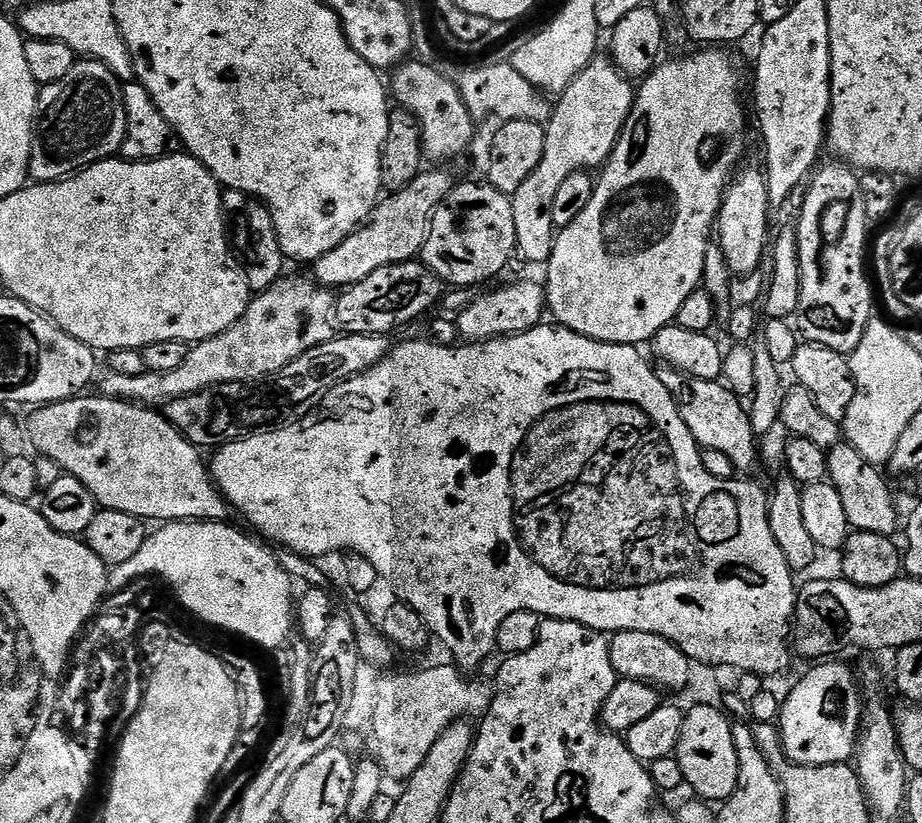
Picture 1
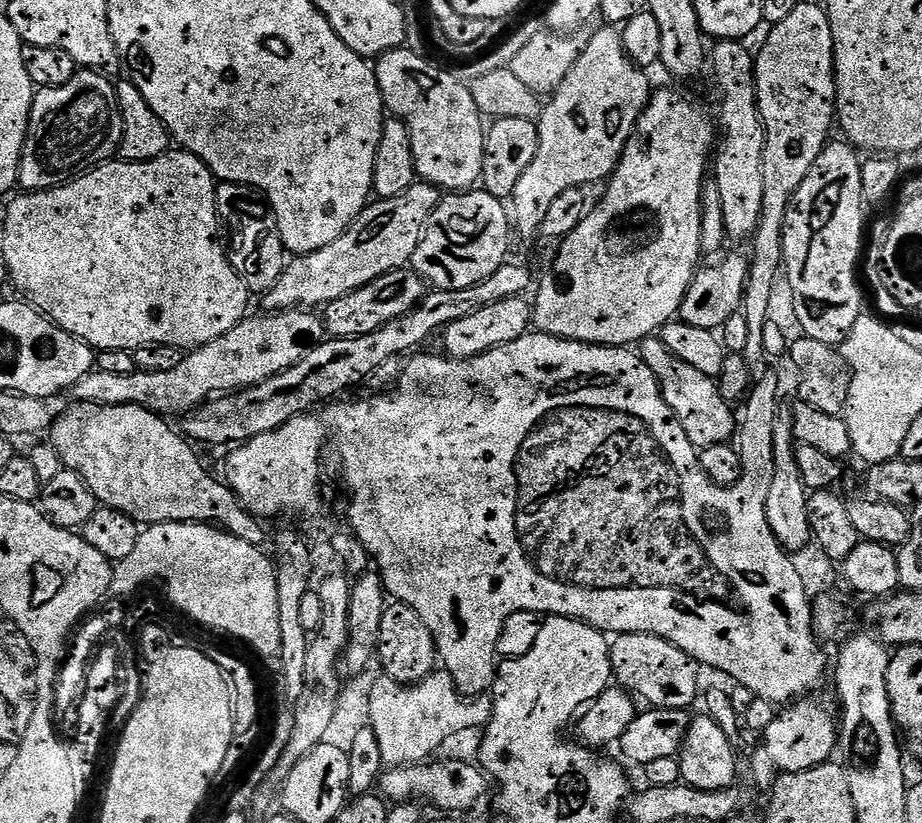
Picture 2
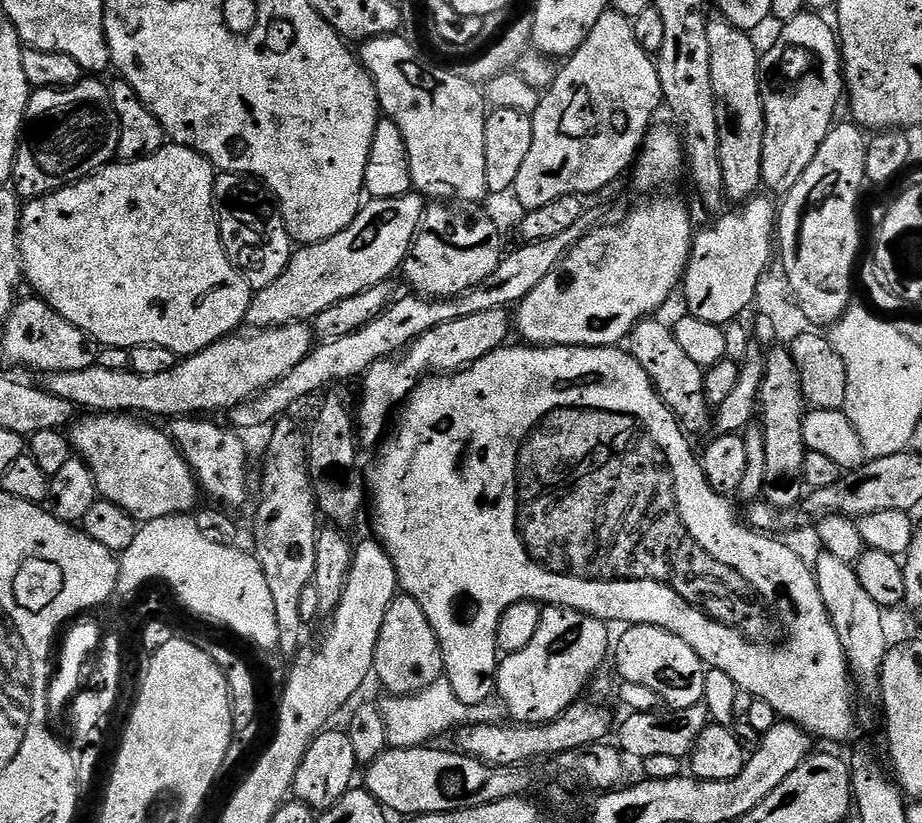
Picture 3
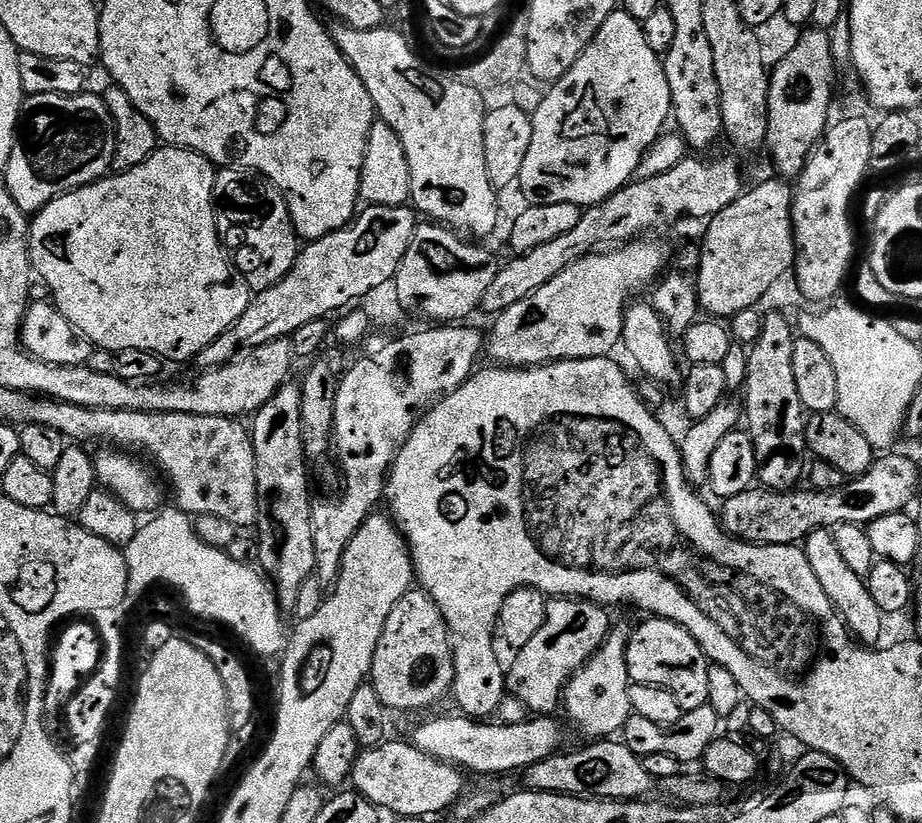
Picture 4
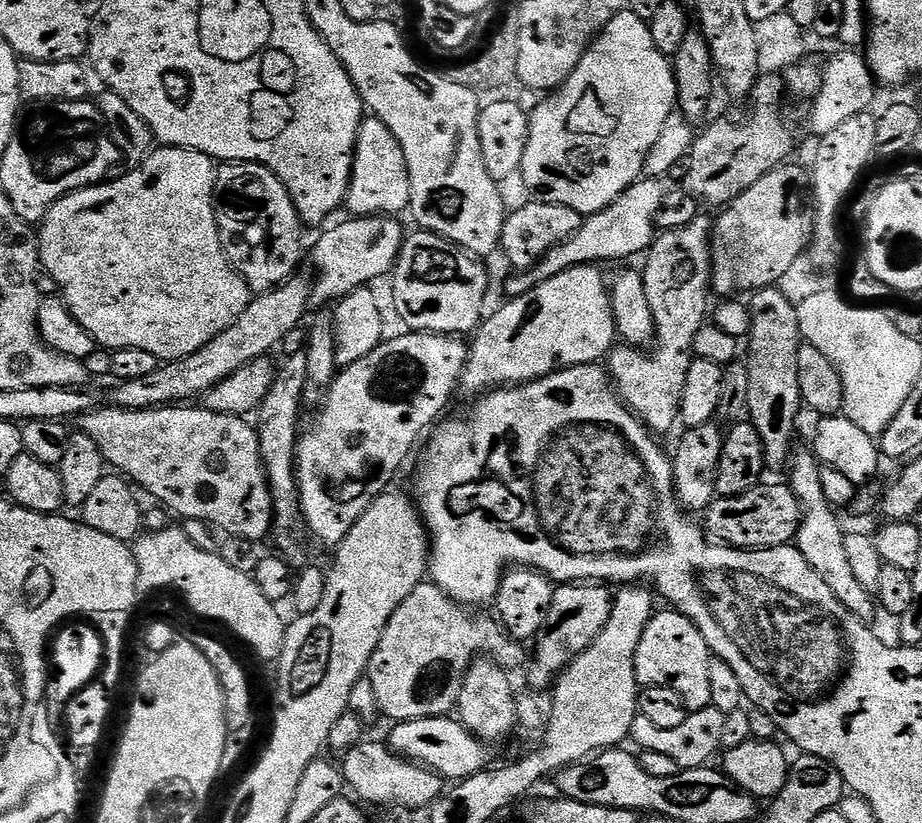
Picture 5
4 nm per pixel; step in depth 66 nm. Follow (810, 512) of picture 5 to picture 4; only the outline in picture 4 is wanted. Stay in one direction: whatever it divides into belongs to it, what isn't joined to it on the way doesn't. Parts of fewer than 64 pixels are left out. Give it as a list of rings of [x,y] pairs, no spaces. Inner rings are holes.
[[[831,531],[812,532],[808,539],[803,541],[802,547],[808,556],[814,574],[818,574],[818,582],[822,582],[822,590],[826,590],[826,598],[830,598],[830,602],[836,607],[836,612],[844,619],[848,631],[865,646],[879,645],[881,643],[881,641],[879,642],[880,635],[884,632],[886,613],[878,610],[873,596],[870,595],[865,577],[854,574],[854,570],[850,570],[850,566],[846,566],[846,561],[842,558]]]

